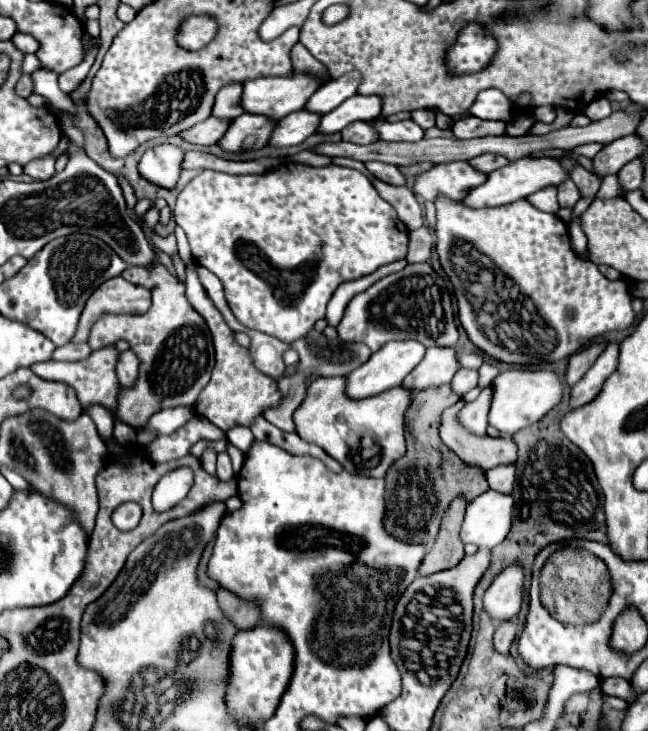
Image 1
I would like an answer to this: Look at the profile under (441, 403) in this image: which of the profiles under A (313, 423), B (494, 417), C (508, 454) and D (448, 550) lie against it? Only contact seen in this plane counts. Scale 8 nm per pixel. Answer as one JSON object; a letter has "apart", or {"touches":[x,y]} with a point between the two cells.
{"A":{"touches":[404,435]},"B":"apart","C":{"touches":[449,447]},"D":{"touches":[443,515]}}

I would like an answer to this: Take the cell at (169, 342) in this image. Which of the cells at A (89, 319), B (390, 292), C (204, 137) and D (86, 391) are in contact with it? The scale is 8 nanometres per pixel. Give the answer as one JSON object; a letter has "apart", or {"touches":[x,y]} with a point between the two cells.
{"A":{"touches":[126,314]},"B":"apart","C":"apart","D":{"touches":[116,398]}}

